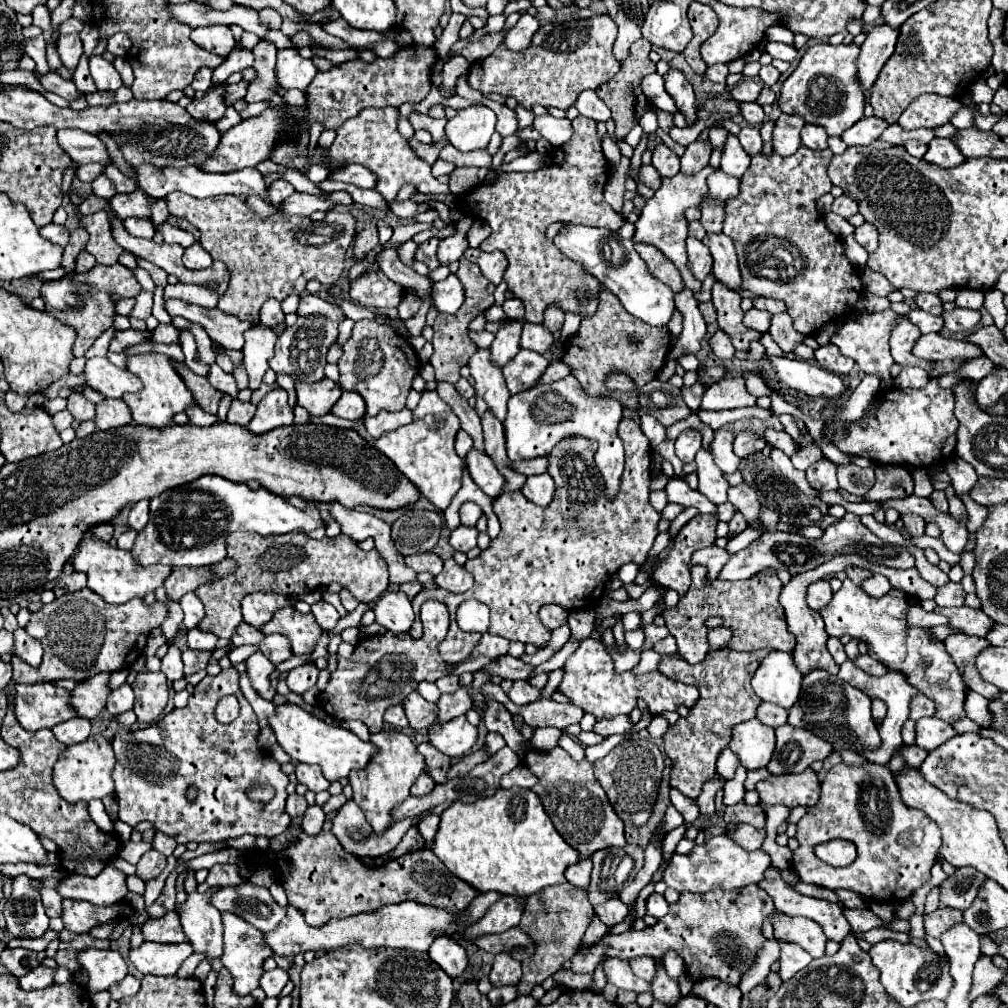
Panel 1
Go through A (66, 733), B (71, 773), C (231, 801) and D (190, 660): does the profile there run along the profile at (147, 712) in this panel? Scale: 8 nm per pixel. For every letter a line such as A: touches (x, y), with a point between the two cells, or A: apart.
A: apart
B: apart
C: touches (157, 720)
D: apart

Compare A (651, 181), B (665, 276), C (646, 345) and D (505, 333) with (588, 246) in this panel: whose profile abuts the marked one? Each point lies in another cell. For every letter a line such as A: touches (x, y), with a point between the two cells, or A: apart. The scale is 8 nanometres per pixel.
A: apart
B: touches (650, 271)
C: touches (630, 312)
D: apart

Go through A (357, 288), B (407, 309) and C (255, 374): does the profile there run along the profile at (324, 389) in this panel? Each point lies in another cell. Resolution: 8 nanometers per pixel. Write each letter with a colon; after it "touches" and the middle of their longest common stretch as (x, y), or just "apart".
A: apart
B: apart
C: apart

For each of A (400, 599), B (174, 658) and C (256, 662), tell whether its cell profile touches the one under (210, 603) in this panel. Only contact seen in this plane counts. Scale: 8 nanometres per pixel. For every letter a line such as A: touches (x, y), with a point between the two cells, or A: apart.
A: touches (380, 596)
B: apart
C: apart

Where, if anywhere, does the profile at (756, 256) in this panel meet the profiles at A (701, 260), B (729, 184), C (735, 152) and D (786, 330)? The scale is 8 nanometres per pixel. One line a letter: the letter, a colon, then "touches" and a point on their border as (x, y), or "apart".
A: apart
B: touches (738, 191)
C: touches (747, 168)
D: touches (793, 324)

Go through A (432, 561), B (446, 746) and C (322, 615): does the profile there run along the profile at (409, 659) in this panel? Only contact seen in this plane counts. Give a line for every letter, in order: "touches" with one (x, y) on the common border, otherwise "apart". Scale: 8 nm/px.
A: apart
B: apart
C: apart

